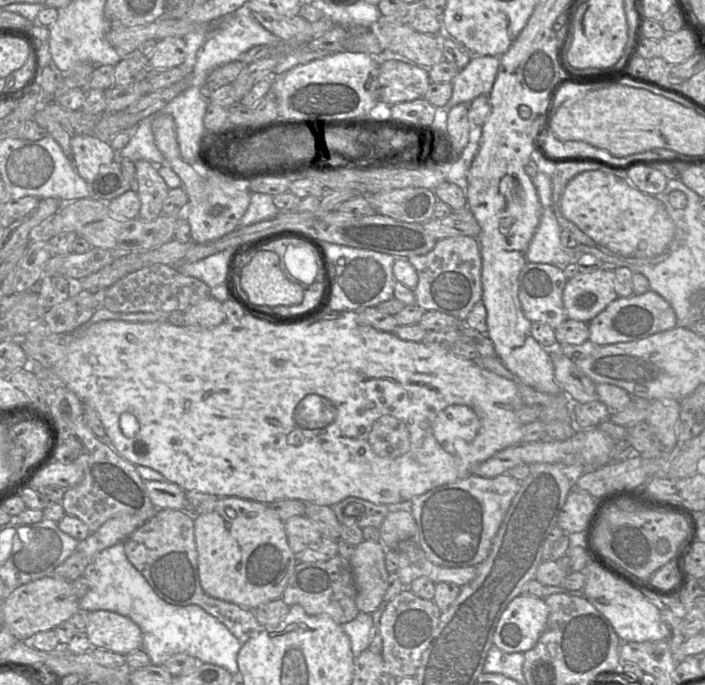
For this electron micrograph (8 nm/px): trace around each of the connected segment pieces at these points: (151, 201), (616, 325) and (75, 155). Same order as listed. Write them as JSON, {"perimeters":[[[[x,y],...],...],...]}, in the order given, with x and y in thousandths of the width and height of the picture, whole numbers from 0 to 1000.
{"perimeters":[[[[207,234],[191,238],[191,277],[200,295],[196,317],[204,323],[216,323],[230,311],[230,301],[240,274],[224,251],[223,242]]],[[[919,425],[911,431],[877,434],[835,472],[835,495],[850,505],[892,499],[921,492],[960,476],[959,458],[952,445],[936,431]]],[[[106,197],[101,201],[101,234],[109,253],[130,267],[142,248],[167,232],[167,220],[155,207],[130,197]]]]}

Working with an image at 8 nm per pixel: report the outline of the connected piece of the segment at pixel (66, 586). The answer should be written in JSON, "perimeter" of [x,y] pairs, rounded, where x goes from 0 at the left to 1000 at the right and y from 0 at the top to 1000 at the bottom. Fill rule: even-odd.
{"perimeter":[[[72,839],[33,853],[20,861],[11,861],[4,877],[4,915],[28,936],[43,936],[43,931],[54,923],[77,920],[113,889],[102,850]]]}

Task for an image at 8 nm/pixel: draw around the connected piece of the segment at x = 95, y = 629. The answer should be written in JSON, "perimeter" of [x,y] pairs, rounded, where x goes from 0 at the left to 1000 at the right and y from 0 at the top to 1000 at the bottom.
{"perimeter":[[[128,892],[121,923],[132,946],[148,946],[173,956],[201,947],[203,924],[199,915],[163,893]]]}

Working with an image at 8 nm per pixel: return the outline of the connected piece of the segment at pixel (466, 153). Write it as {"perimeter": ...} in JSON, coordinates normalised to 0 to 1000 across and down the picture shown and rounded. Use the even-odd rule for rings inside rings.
{"perimeter":[[[681,139],[664,152],[665,207],[651,229],[667,241],[677,223],[684,197],[684,185],[694,171],[698,152],[694,139]]]}

